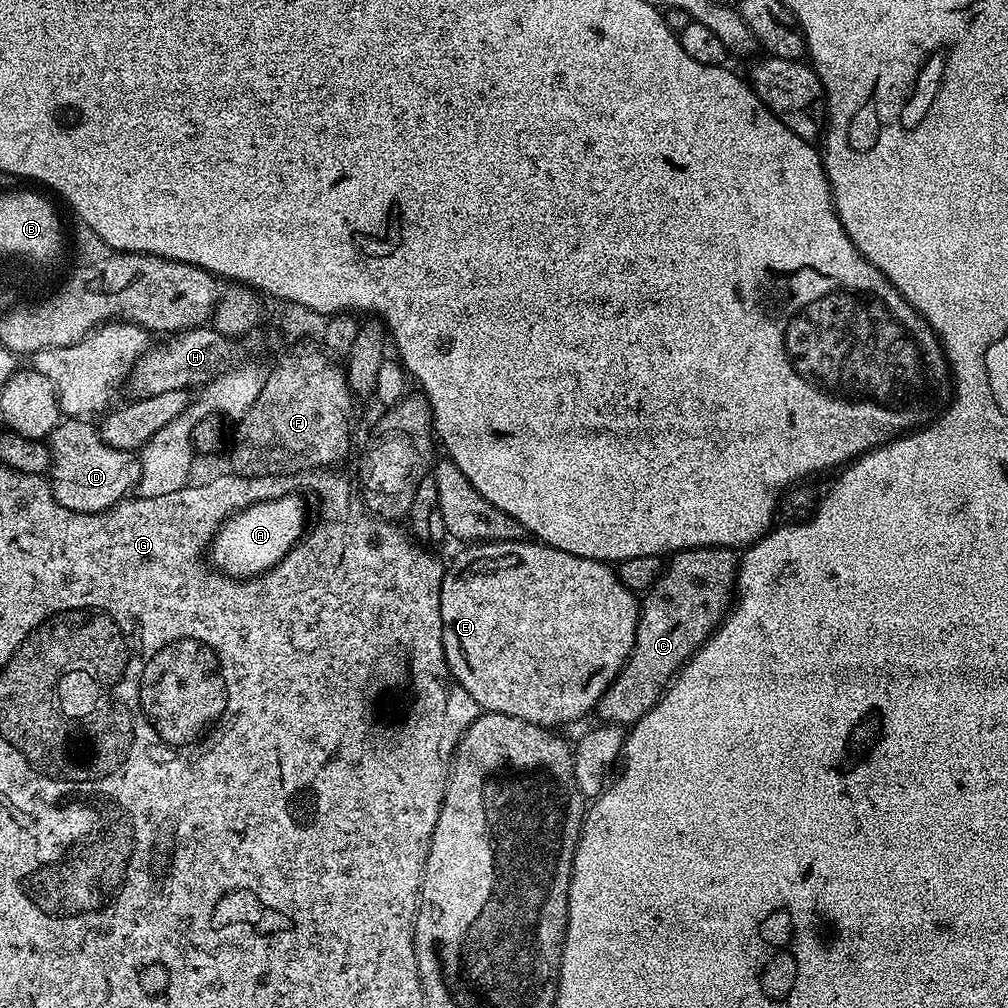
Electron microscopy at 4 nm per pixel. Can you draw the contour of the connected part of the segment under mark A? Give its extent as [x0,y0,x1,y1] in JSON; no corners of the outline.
[210,494,306,578]

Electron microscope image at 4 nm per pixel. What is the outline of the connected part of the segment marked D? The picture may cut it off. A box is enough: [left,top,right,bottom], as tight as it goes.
[46,418,140,512]

